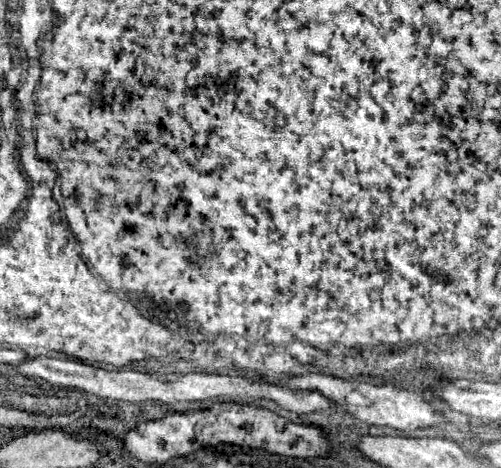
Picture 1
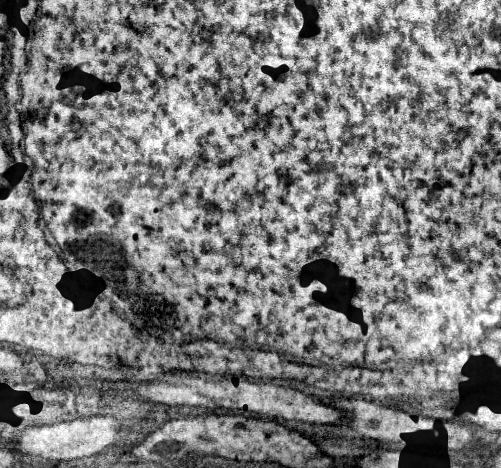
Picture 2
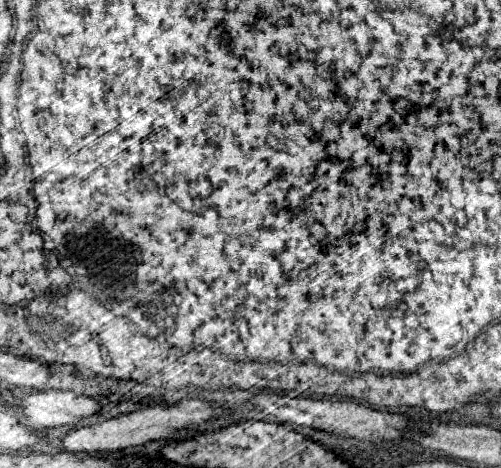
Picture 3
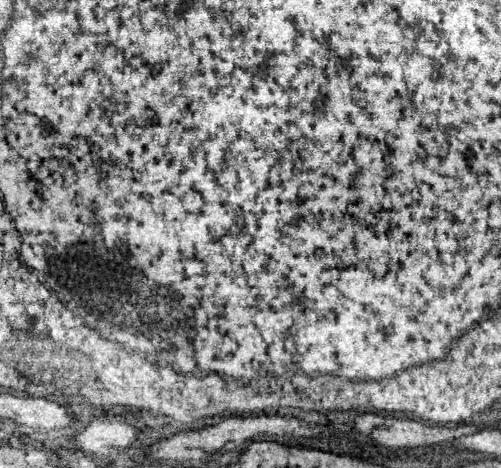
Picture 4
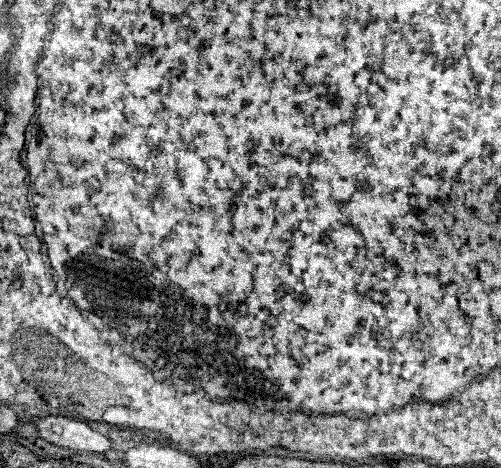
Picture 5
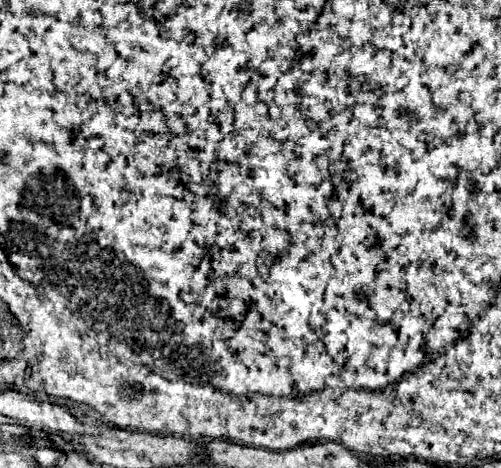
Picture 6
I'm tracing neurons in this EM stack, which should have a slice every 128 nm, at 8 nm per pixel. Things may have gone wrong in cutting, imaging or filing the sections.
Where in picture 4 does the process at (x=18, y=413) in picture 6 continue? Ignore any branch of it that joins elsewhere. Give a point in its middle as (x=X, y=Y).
(x=34, y=412)

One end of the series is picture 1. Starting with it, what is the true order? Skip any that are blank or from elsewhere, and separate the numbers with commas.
1, 2, 3, 4, 5, 6

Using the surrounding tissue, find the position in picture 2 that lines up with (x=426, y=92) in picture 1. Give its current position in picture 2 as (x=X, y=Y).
(x=414, y=98)

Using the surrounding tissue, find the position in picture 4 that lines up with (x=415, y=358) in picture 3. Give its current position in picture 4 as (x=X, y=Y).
(x=414, y=355)

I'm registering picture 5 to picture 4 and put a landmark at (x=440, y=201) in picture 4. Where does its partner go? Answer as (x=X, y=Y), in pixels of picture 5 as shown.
(x=469, y=243)

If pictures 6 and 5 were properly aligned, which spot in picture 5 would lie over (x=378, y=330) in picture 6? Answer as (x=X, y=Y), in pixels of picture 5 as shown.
(x=438, y=341)

